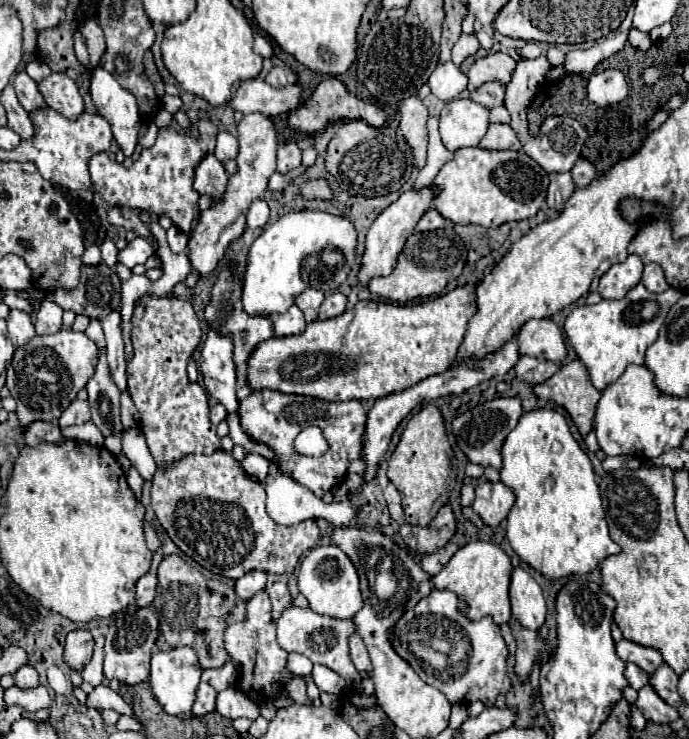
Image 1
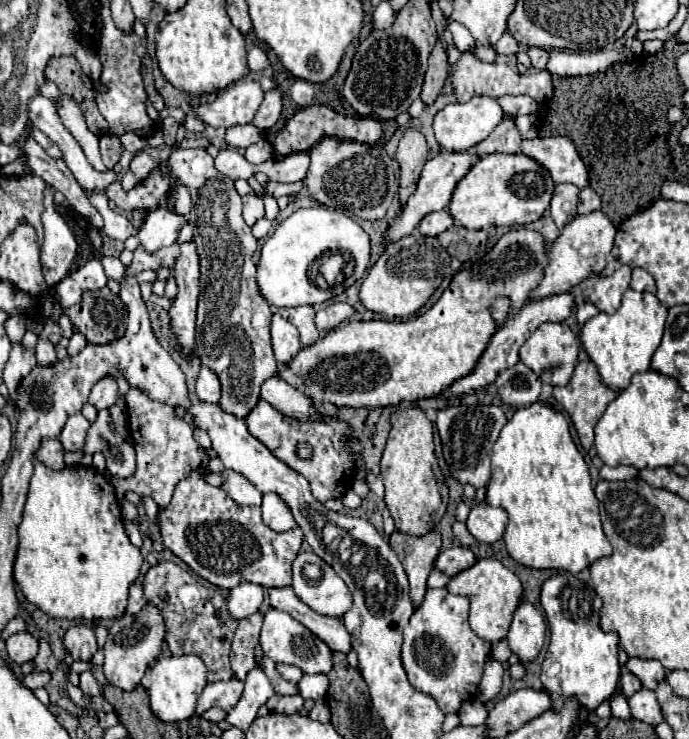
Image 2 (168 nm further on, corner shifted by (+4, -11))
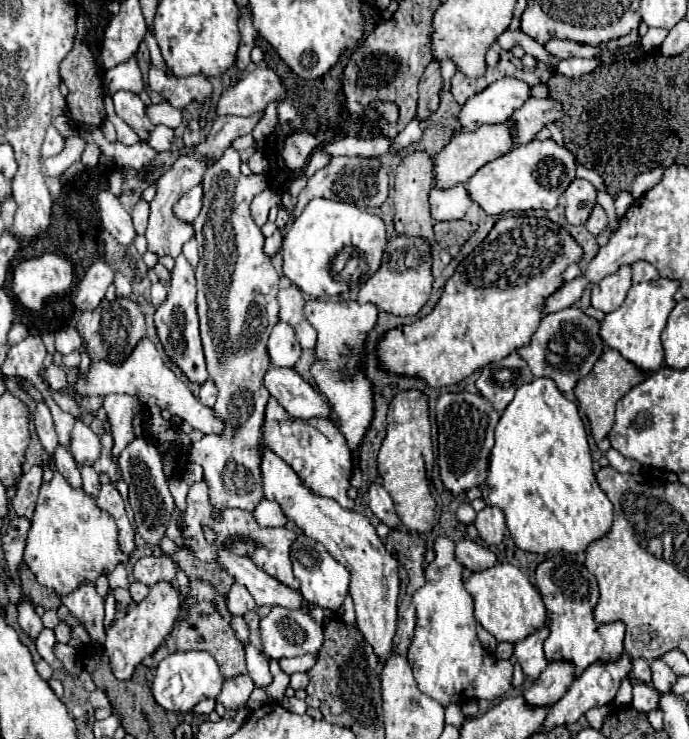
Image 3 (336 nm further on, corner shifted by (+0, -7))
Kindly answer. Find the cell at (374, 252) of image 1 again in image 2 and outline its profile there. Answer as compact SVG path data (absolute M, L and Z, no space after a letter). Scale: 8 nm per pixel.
M441 151L439 155L431 157L425 167L423 167L423 173L421 173L421 179L417 183L417 191L409 197L405 209L401 209L401 213L397 215L395 219L395 225L387 231L387 241L397 241L405 235L411 235L413 227L427 215L427 213L433 213L433 211L441 211L447 207L447 203L451 201L451 195L453 195L453 189L457 187L457 183L469 173L469 169L479 161L479 155L475 151L463 151L463 153L457 153L457 151Z

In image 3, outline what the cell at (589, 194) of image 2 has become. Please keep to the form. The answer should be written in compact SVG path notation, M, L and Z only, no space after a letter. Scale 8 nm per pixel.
M599 203L593 205L591 215L589 215L585 227L587 227L589 233L593 233L593 235L597 235L599 231L603 231L603 227L607 227L607 215L605 215L605 211L603 211L603 207L601 207Z

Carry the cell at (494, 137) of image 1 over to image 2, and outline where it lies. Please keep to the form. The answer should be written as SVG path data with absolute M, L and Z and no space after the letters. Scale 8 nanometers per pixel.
M505 117L501 125L497 125L487 139L483 139L475 149L479 155L487 153L519 153L521 143L519 129L511 117Z

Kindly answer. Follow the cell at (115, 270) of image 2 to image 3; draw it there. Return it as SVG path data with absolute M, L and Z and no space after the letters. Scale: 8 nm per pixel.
M121 271L115 273L115 287L117 287L117 295L119 297L129 297L131 295L131 279L125 277Z

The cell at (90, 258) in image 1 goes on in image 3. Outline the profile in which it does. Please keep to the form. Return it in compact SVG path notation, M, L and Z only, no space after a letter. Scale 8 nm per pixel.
M95 261L77 285L73 303L79 311L95 309L105 297L107 287L113 283L113 269L105 261Z

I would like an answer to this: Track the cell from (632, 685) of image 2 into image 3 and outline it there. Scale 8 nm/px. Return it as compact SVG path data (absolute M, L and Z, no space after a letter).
M635 659L633 667L631 667L631 677L635 677L637 681L643 681L643 683L649 683L651 681L649 661L647 659Z

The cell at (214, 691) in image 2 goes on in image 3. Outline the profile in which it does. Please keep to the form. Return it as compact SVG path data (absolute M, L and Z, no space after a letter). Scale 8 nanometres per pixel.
M237 675L231 679L225 679L221 693L217 695L217 703L221 703L225 709L241 709L245 707L249 695L253 691L253 681L247 675Z

